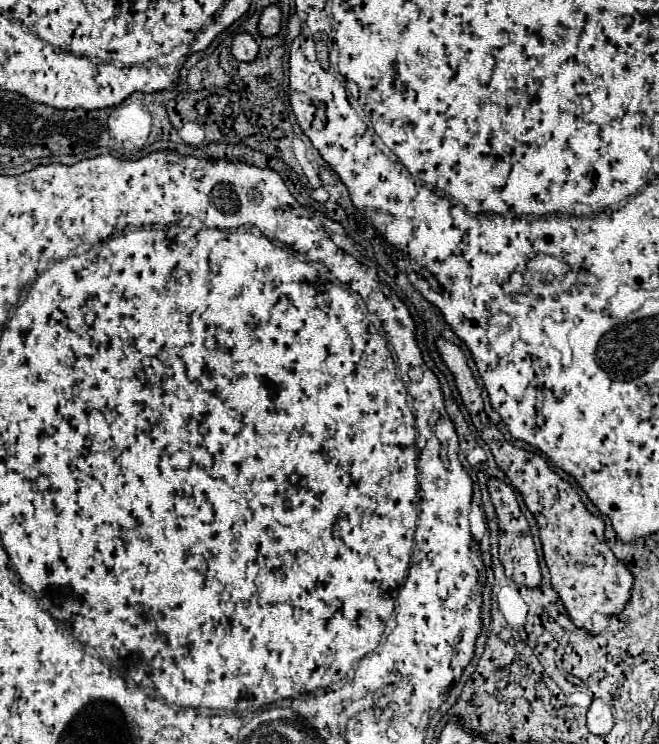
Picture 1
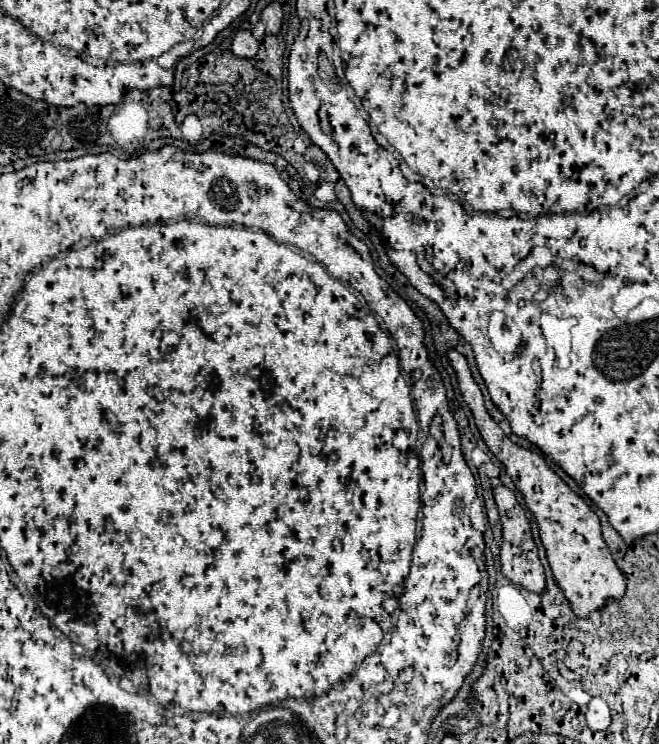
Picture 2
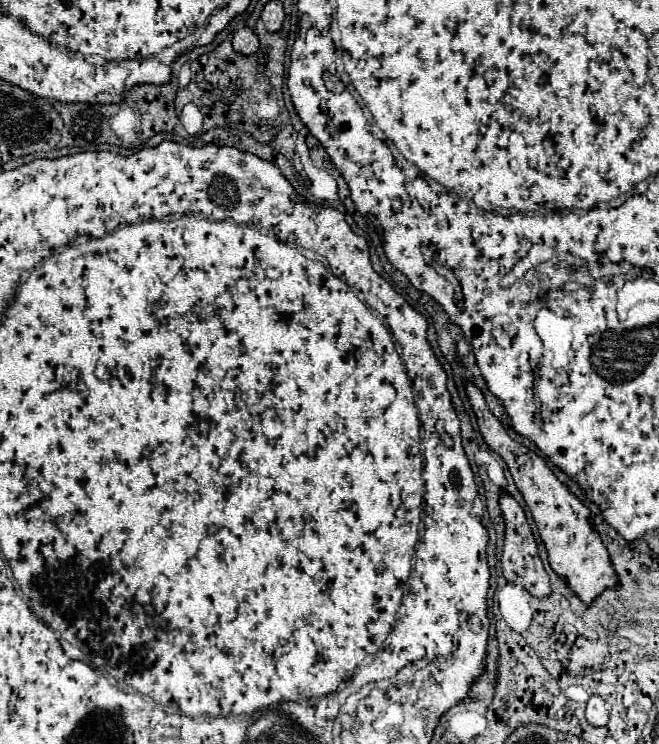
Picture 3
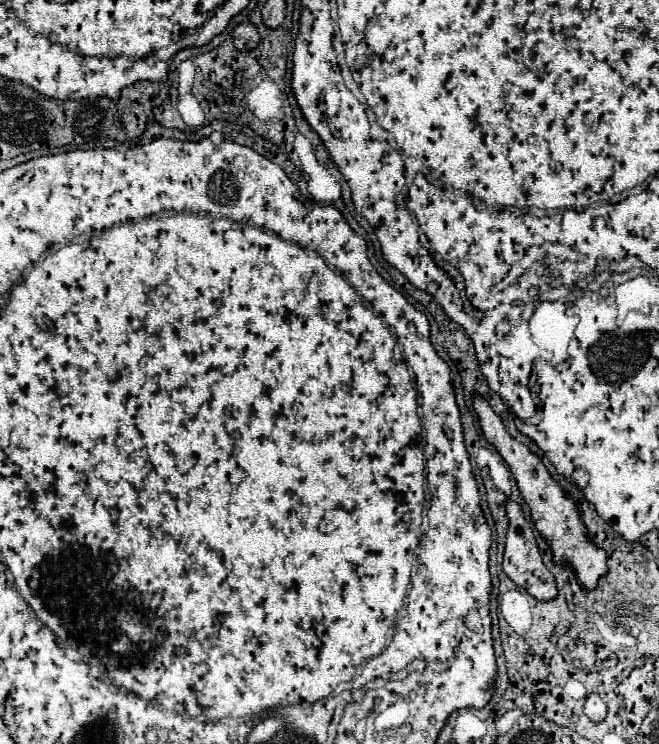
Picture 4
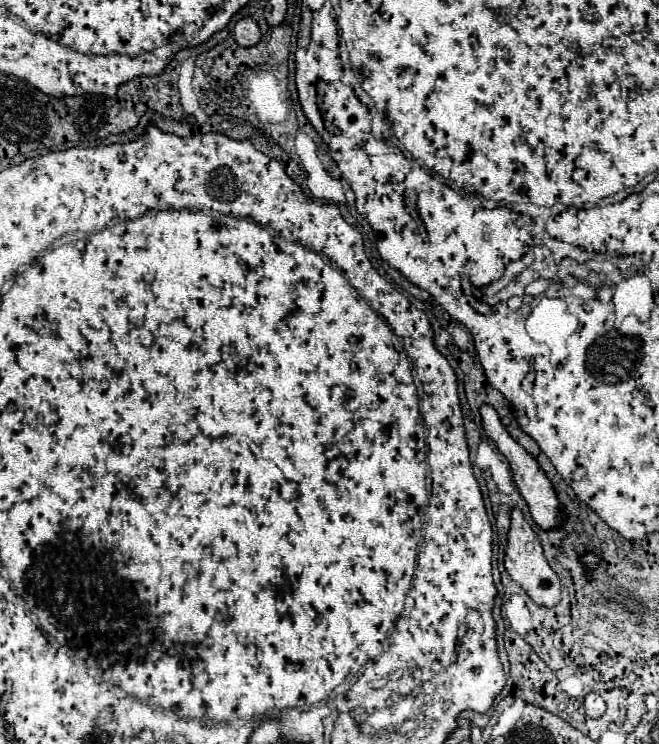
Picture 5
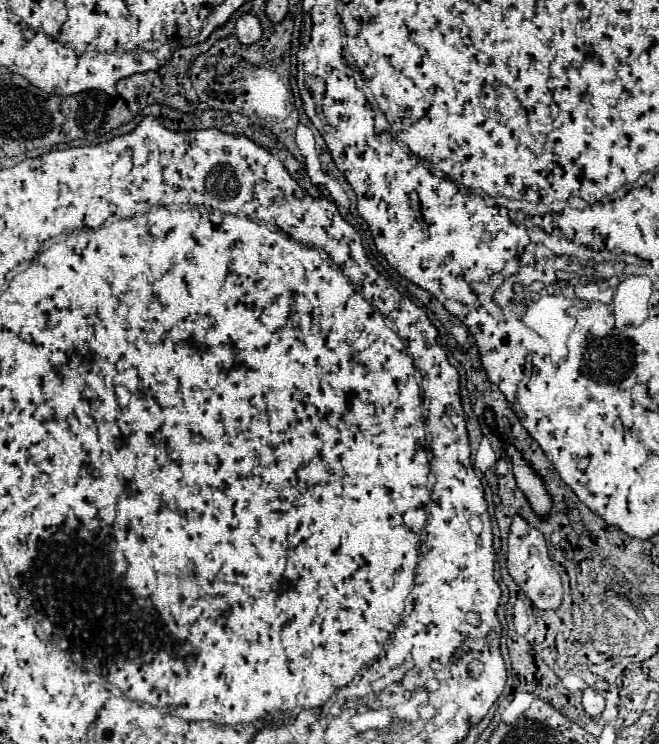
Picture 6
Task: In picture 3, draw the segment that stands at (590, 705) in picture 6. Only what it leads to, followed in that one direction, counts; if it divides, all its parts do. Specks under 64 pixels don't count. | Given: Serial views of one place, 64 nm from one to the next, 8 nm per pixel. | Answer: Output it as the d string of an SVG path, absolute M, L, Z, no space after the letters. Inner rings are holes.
M592 696L586 704L586 720L592 726L604 726L608 722L608 708L600 696Z

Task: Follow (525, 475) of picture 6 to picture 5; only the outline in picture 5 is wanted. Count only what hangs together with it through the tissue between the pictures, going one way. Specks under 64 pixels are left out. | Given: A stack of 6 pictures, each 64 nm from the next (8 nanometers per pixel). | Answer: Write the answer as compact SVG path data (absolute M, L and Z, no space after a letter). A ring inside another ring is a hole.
M484 404L484 406L480 408L480 414L482 414L482 426L484 426L486 436L496 442L498 450L500 450L500 452L508 458L508 462L510 462L514 482L516 482L516 486L518 486L518 492L520 492L522 498L526 500L534 522L536 522L540 528L544 528L544 530L550 530L550 528L562 524L562 518L564 518L564 516L560 514L560 502L558 502L558 498L556 498L556 492L554 492L550 480L548 480L548 478L544 476L544 472L538 468L538 462L504 430L504 426L500 424L500 418L498 418L498 414L496 414L496 410L494 410L492 406L486 406L486 404Z

